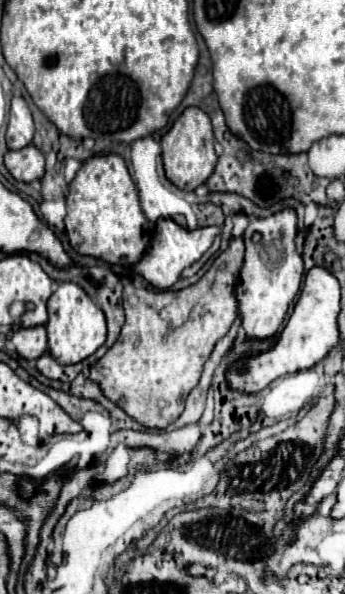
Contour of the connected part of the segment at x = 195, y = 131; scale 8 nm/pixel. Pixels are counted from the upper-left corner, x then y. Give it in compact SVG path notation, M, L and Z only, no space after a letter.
M187 107L161 139L163 165L165 165L167 179L183 191L193 191L195 187L203 185L207 177L213 173L217 163L213 141L215 137L213 137L209 115L199 107Z

